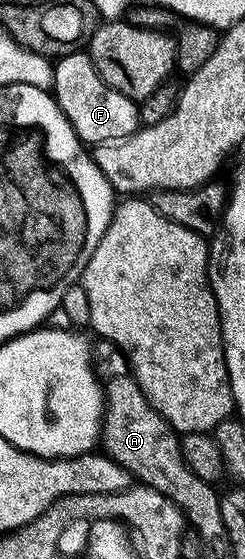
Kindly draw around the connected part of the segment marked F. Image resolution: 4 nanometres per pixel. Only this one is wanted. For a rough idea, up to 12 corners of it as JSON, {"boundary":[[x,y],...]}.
{"boundary":[[86,52],[55,59],[51,93],[85,144],[142,125]]}

